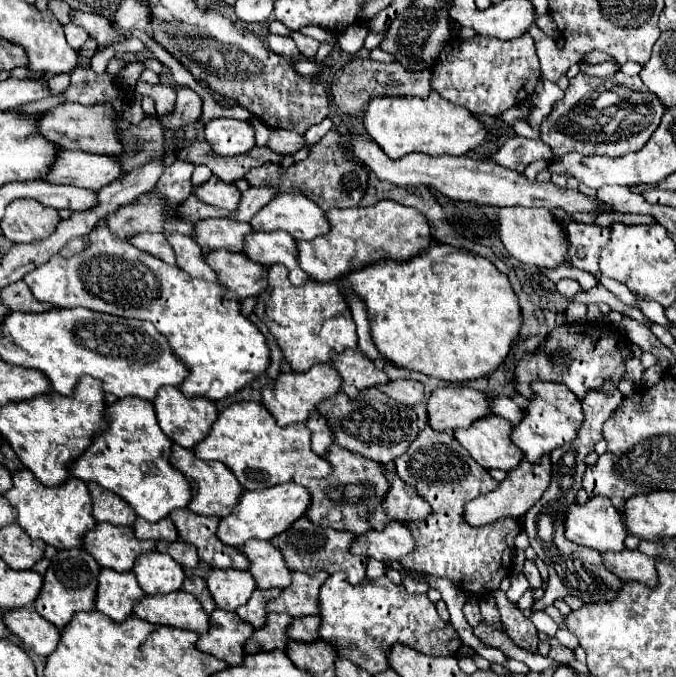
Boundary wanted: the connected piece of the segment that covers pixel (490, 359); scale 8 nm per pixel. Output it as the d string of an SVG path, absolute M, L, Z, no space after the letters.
M431 243L423 253L403 263L377 261L365 265L341 277L341 285L365 303L371 339L389 363L443 381L469 381L493 373L507 357L515 335L519 335L519 323L523 323L509 279L491 261L441 243Z

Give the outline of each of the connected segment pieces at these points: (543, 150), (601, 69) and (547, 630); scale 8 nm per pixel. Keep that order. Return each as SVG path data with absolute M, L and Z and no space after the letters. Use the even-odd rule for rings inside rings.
M515 135L509 141L505 141L505 145L491 157L495 159L495 163L503 167L523 173L531 161L539 157L551 159L551 149L541 139L527 139L527 137Z
M603 61L603 63L599 63L599 65L585 65L585 63L581 63L581 71L583 71L583 73L589 73L589 75L605 77L605 75L617 73L617 71L619 71L619 63L617 63L617 61Z
M535 611L535 613L531 613L531 621L533 621L533 625L537 627L537 631L541 631L541 633L545 633L545 635L549 635L549 637L555 637L555 633L557 633L557 629L559 629L559 625L557 625L545 611Z

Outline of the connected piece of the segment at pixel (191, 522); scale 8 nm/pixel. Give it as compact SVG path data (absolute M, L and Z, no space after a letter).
M185 507L185 509L171 511L169 519L175 523L179 539L197 547L197 555L201 561L205 561L213 567L215 553L225 553L231 559L233 569L247 569L247 557L241 555L241 551L237 547L225 545L217 539L217 535L215 535L217 525L219 525L217 517L195 515L193 511L189 511Z

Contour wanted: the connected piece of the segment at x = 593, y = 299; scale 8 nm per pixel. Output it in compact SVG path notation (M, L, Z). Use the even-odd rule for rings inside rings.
M597 285L597 287L589 289L589 291L581 291L581 293L575 297L575 301L583 303L583 305L589 305L589 303L597 303L597 305L599 305L599 303L607 303L611 309L615 309L615 311L619 311L619 313L631 317L631 319L637 319L637 321L643 323L643 325L649 325L649 319L647 319L639 309L629 307L629 305L625 305L623 301L619 301L619 299L617 299L611 291L607 291L603 285Z

